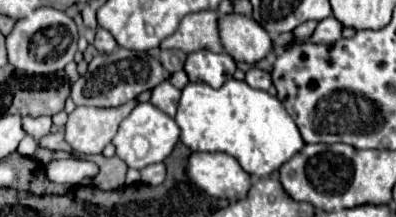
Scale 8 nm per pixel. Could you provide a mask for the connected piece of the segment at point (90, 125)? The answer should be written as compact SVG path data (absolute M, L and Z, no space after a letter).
M137 99L127 101L127 105L99 109L99 107L75 107L65 125L65 141L71 145L75 155L97 155L111 143L117 133L119 123L137 105Z

